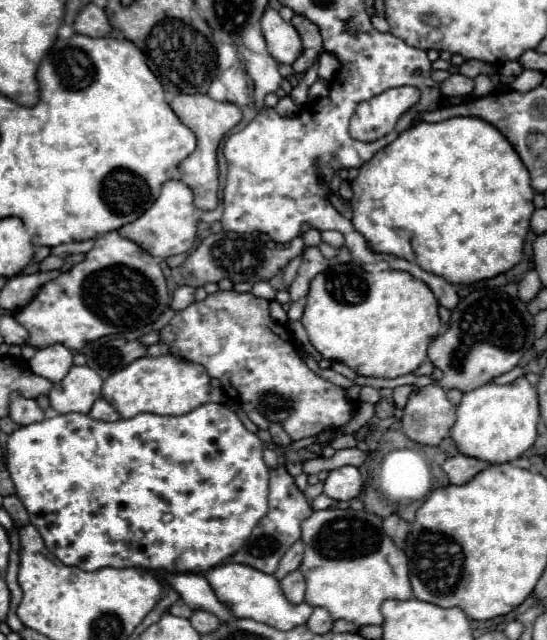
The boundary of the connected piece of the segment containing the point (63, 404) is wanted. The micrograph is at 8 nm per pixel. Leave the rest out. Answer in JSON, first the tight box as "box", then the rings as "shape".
{"box":[49,366,101,414],"shape":[[[73,366],[61,382],[55,382],[49,392],[51,408],[57,414],[81,412],[89,414],[93,400],[101,396],[101,376],[89,366]]]}

